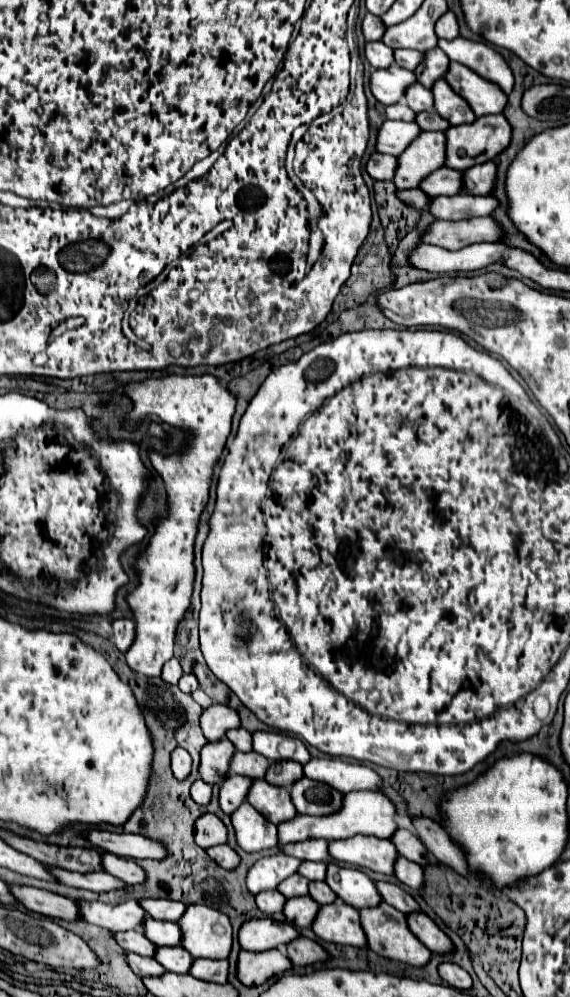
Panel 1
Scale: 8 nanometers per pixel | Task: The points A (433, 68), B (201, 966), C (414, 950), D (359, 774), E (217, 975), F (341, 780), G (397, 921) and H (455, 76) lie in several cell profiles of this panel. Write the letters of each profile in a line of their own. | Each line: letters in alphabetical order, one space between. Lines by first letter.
A
B E
C G
D F
H

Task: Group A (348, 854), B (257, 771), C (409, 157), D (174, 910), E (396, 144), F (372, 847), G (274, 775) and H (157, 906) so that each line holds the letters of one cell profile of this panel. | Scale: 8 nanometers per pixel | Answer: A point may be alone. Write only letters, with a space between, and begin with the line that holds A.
A F
B
C
D H
E
G

